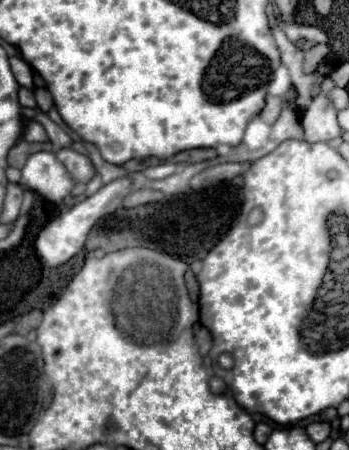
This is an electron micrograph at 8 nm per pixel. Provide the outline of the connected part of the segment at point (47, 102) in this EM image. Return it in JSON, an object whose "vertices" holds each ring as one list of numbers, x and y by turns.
{"vertices":[[38,88,34,90,34,95,39,109,42,112,49,112,53,107,53,98,51,98,51,94,44,88]]}

